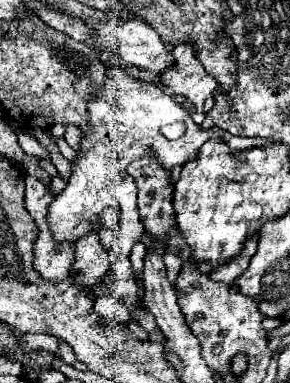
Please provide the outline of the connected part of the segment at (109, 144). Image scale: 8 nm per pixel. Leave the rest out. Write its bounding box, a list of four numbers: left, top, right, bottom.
[49,66,271,242]

